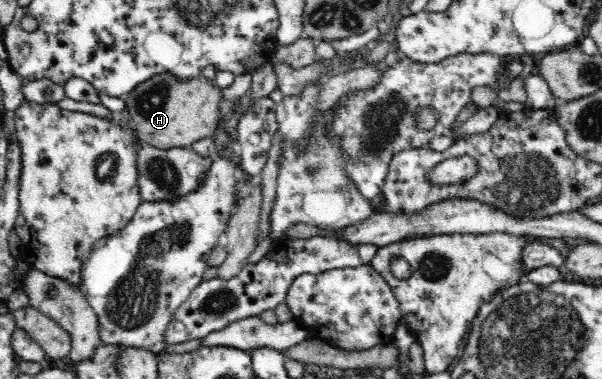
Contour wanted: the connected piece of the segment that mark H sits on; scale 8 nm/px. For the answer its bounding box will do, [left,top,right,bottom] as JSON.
[122,73,222,149]

